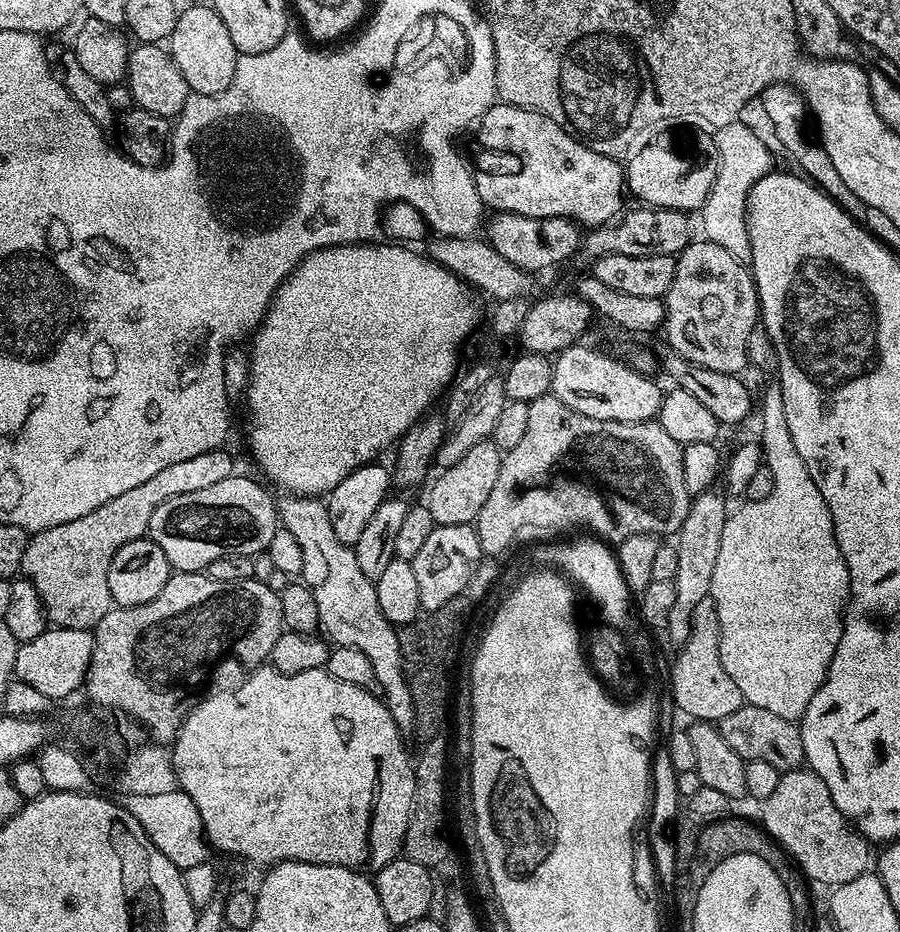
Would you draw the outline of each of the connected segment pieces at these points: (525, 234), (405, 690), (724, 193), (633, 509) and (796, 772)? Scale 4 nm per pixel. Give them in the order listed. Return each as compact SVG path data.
M502 212L493 215L492 225L488 228L486 239L489 244L506 258L506 262L514 262L522 271L529 274L544 272L555 264L564 264L573 255L579 253L582 243L582 228L575 220L567 220L561 216L554 218L530 218L526 214Z
M291 494L281 497L278 500L278 520L286 530L290 530L290 534L294 534L302 550L302 580L311 588L314 601L317 602L320 628L328 631L327 639L333 645L354 646L354 650L362 650L362 654L370 658L374 666L374 678L383 702L390 710L390 718L394 718L397 728L411 729L416 715L414 702L410 698L410 686L404 677L397 629L388 621L386 614L382 614L382 606L378 606L374 581L362 574L355 551L341 542L338 534L334 534L328 505L323 499Z
M745 122L727 124L715 129L714 139L718 154L716 181L706 198L698 217L704 223L703 235L710 242L730 250L730 254L744 258L750 253L748 241L748 195L752 187L773 171L772 156L764 145L764 140Z
M551 394L532 401L528 409L526 435L514 450L503 453L498 482L494 482L486 506L482 506L474 521L480 550L485 557L564 538L575 533L575 528L585 528L585 533L612 546L619 546L632 534L664 538L667 532L679 532L690 503L686 478L682 478L684 450L681 444L670 438L670 434L666 434L666 430L662 430L659 422L655 419L618 422L586 418L586 414L570 410L570 406Z
M801 766L785 771L780 777L778 786L770 798L762 801L759 819L762 827L794 861L797 868L804 873L809 881L817 880L820 884L835 886L854 882L859 876L865 875L870 868L870 856L868 860L869 841L865 840L859 831L852 832L849 817L843 816L834 806L830 790L826 790L826 782L818 778L818 774Z

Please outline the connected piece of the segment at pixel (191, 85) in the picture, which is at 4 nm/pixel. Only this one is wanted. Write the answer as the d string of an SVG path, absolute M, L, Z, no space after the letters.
M211 3L192 4L189 8L179 9L170 37L170 51L178 70L182 70L182 78L186 78L189 93L222 94L222 90L234 82L238 53L226 25L222 18L218 18Z

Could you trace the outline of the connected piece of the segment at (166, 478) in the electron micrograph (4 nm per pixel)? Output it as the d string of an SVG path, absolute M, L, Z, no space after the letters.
M224 448L206 450L206 454L197 454L195 458L186 458L182 462L173 462L172 465L165 466L164 469L158 470L158 474L151 476L147 482L136 484L134 490L120 492L118 498L110 498L102 506L89 508L86 514L73 516L70 522L62 522L62 526L50 526L46 530L35 533L29 539L26 550L22 554L20 572L23 579L29 580L34 586L34 590L38 590L38 598L42 598L42 606L47 619L59 628L95 629L96 624L114 606L108 581L110 562L114 558L114 554L118 550L122 550L122 546L126 542L143 540L148 536L150 518L154 514L154 510L158 510L158 506L162 506L162 502L166 502L170 498L178 498L178 494L194 494L194 490L215 486L217 482L222 482L233 474L232 456L228 450Z

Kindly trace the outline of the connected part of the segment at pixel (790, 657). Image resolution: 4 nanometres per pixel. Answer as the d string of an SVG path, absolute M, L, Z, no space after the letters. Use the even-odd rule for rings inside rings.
M772 378L772 381L764 388L764 393L758 396L758 416L760 412L760 437L758 443L762 453L763 467L770 470L774 478L774 490L766 494L761 500L748 500L744 505L727 517L727 520L720 532L718 542L717 562L714 564L711 596L716 603L718 610L718 626L720 627L720 657L726 674L742 690L745 701L754 706L762 706L762 710L770 710L778 714L778 718L786 718L793 722L803 720L806 714L806 706L810 706L810 698L822 686L822 682L828 673L830 662L834 658L834 650L838 650L838 642L842 638L844 629L844 609L850 599L850 581L848 578L848 567L842 558L842 550L838 550L838 542L832 525L832 515L826 506L826 498L822 498L822 490L810 478L810 470L806 470L806 462L802 462L798 450L794 446L794 437L790 434L790 425L786 422L786 406L782 398L782 386L779 379Z

